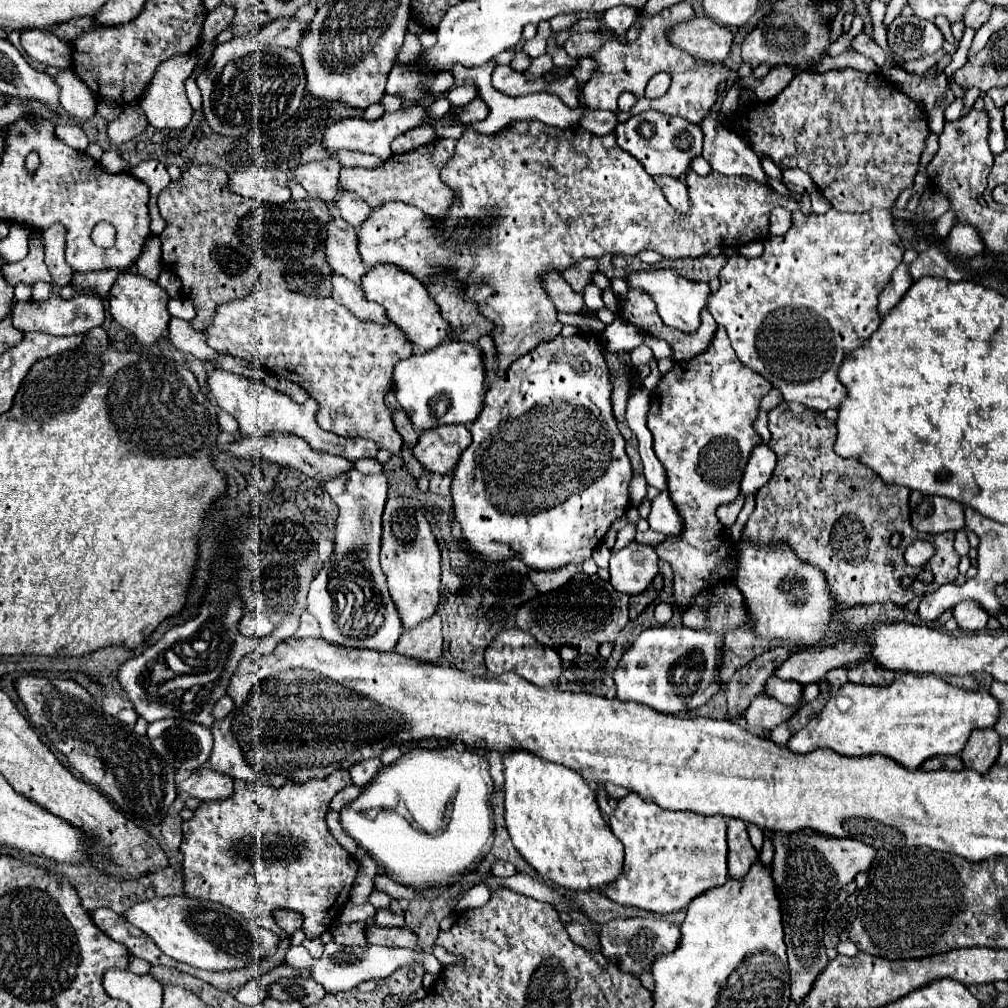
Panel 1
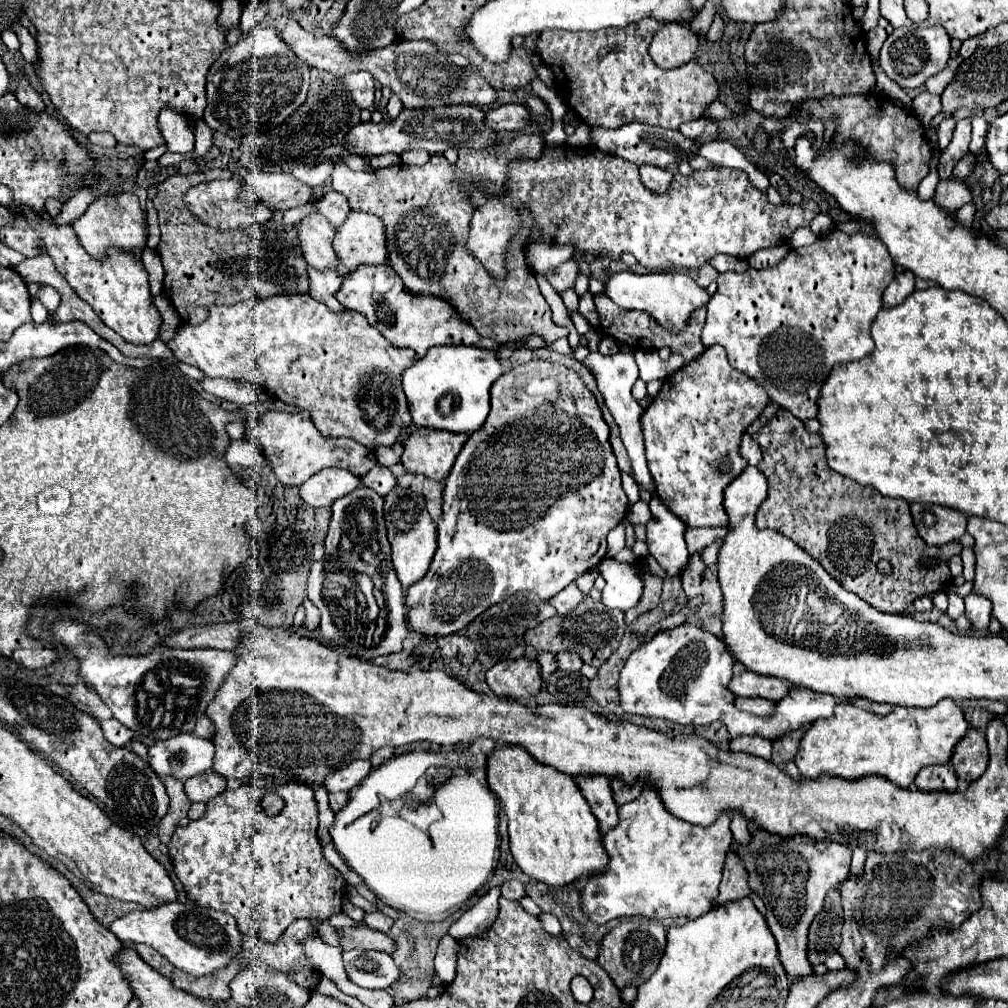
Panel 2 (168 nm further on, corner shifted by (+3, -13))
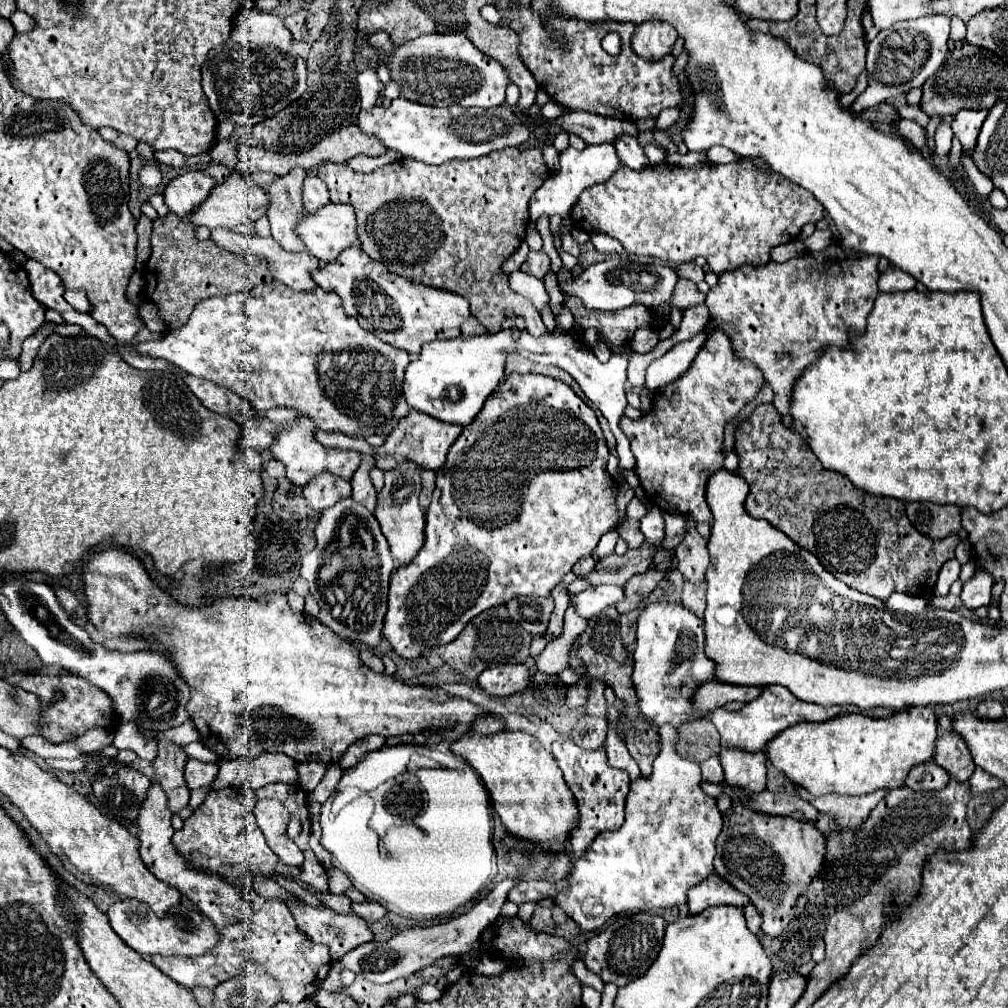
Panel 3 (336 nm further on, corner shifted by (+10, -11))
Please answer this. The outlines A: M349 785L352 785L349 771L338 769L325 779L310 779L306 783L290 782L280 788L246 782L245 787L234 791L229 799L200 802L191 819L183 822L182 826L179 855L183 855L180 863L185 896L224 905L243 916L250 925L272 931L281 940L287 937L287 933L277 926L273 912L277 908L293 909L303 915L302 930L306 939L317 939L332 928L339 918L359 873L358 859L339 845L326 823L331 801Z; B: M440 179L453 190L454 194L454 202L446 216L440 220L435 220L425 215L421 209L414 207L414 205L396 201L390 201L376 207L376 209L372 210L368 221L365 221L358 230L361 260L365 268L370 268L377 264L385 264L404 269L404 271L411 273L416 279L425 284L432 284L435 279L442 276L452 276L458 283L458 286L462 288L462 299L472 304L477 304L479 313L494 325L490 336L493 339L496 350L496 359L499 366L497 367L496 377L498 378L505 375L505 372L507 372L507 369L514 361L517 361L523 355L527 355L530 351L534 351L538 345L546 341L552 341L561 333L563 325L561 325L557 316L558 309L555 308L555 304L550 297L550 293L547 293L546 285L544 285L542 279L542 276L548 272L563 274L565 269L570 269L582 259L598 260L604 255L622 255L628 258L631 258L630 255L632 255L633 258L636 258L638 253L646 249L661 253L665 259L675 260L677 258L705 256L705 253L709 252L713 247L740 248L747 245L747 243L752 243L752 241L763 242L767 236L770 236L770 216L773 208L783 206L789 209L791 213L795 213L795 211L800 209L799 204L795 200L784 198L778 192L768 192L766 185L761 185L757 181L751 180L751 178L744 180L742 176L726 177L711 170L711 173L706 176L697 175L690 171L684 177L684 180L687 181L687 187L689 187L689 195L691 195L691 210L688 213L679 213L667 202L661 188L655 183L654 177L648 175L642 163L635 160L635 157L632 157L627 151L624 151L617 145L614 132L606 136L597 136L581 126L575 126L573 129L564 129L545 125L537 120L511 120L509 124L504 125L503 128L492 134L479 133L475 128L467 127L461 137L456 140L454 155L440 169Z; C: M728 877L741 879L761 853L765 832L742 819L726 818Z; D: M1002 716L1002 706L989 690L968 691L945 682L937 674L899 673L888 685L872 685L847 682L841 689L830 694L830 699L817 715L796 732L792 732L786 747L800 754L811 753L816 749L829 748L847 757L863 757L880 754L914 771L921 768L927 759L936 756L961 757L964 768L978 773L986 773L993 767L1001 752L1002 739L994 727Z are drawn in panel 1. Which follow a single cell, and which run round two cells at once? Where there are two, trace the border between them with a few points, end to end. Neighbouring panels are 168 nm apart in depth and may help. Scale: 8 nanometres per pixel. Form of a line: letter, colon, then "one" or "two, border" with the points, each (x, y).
A: one
B: one
C: two, border (747, 824), (746, 830), (750, 843), (758, 852)
D: two, border (991, 728), (975, 729), (967, 738), (964, 747), (959, 753), (960, 755)

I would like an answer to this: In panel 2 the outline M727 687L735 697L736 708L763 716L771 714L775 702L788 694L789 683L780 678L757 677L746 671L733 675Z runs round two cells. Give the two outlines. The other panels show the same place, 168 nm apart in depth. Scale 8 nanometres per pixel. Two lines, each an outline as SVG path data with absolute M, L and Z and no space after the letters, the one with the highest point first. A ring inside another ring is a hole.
M746 671L733 675L727 687L734 697L759 697L775 703L788 694L789 683L780 678L757 677Z
M735 697L735 706L739 710L763 716L773 712L774 702L759 697Z

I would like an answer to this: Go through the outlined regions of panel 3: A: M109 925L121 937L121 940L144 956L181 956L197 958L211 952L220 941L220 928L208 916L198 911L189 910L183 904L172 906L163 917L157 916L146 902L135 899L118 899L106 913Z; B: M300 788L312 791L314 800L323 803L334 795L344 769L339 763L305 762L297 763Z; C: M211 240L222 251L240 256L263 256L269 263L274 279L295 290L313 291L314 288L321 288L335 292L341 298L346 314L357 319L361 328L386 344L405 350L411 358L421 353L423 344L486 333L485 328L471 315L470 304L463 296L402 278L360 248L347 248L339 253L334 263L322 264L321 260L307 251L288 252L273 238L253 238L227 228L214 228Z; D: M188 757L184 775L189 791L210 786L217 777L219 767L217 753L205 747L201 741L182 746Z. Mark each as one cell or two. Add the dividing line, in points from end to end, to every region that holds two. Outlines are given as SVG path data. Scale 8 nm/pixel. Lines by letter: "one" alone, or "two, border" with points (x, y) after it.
A: one
B: two, border (330, 763), (327, 766), (326, 772), (312, 791)
C: two, border (323, 264), (312, 274), (312, 278), (318, 287)
D: two, border (188, 759), (192, 758), (216, 763)

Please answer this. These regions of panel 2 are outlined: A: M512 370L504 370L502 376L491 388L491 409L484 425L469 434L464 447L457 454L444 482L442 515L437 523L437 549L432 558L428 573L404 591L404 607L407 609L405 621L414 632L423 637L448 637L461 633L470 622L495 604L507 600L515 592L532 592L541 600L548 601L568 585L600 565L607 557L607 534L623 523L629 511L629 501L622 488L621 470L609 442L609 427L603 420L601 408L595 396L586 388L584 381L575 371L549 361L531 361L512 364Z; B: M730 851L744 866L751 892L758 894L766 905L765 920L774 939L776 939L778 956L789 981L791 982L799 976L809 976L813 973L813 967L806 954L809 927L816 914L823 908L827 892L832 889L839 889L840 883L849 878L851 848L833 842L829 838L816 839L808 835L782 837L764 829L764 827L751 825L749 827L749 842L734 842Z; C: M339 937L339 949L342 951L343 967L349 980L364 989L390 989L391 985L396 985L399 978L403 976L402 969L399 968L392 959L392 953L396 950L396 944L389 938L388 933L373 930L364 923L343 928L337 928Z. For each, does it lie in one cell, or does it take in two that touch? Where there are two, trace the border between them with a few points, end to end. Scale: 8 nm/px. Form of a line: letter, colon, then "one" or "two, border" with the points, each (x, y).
A: one
B: one
C: two, border (342, 952), (359, 948), (386, 951), (390, 954)

